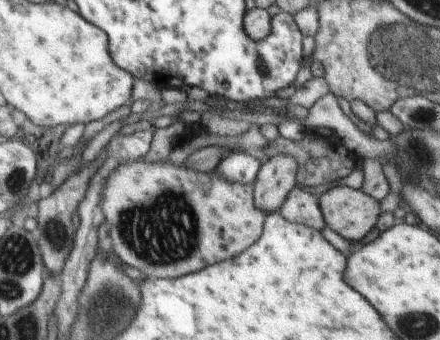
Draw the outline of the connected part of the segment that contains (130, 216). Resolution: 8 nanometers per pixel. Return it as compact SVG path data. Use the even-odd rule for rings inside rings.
M142 156L134 161L124 161L114 167L100 191L100 209L104 221L108 223L108 235L105 243L126 265L138 269L146 278L180 277L186 273L200 271L212 263L232 259L252 246L264 230L265 215L254 205L254 191L251 185L228 183L218 179L218 173L198 173L186 169L184 165L174 165L168 159L158 163L148 163ZM164 231L178 231L174 239L166 239Z

